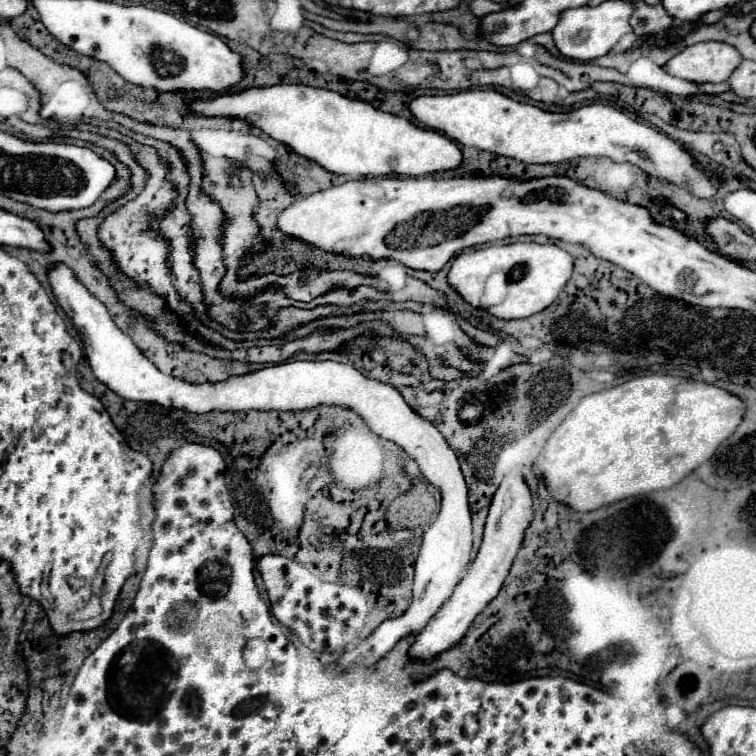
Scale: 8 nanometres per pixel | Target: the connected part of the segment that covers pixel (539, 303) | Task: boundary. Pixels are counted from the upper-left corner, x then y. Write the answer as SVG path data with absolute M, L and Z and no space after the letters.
M516 242L516 244L502 244L502 246L488 246L482 250L470 250L462 252L452 260L450 272L448 272L448 284L474 308L482 308L486 302L486 282L492 274L502 272L506 280L504 296L498 304L490 304L486 310L494 318L512 320L512 318L528 318L546 306L550 306L560 290L566 286L570 274L572 274L574 258L554 246L554 244L534 244L534 242Z

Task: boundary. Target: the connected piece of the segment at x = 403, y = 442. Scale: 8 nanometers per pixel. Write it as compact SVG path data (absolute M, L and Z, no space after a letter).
M50 264L48 282L56 296L58 306L72 320L82 346L88 356L88 364L94 376L106 384L112 392L126 400L136 402L152 402L164 408L180 408L188 412L246 412L246 410L308 410L318 404L336 404L354 410L362 416L368 428L396 442L420 468L422 476L440 490L442 506L434 524L424 532L422 546L416 558L416 576L414 576L414 598L408 612L400 618L384 620L372 636L362 640L358 646L348 648L338 664L342 668L348 666L370 666L378 662L386 652L390 652L398 640L412 632L420 632L428 620L440 610L440 606L448 600L454 586L464 576L470 564L472 550L472 530L470 530L470 508L468 508L468 486L460 470L458 456L448 446L444 436L436 430L434 424L412 412L400 392L396 388L370 380L362 376L350 364L338 362L284 362L276 366L268 366L258 372L244 374L240 378L232 378L220 384L188 384L176 380L172 376L162 374L130 340L128 334L120 332L120 328L112 322L106 306L88 292L88 288L76 280L74 272L66 264Z

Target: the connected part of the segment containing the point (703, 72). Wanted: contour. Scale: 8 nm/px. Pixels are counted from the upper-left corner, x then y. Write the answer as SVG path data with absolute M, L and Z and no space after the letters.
M698 42L672 56L664 70L694 84L726 82L742 60L740 52L726 42Z

